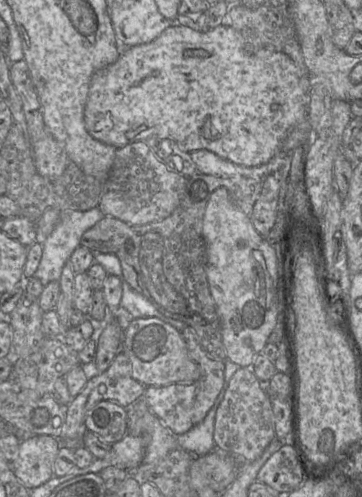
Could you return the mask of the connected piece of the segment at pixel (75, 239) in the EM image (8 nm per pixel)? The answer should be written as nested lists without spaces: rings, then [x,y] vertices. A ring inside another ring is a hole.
[[[97,207],[89,210],[60,210],[60,218],[47,238],[39,238],[37,242],[42,244],[42,257],[38,268],[33,276],[38,278],[42,285],[45,286],[51,281],[59,281],[61,272],[65,264],[68,262],[73,251],[79,246],[83,233],[94,226],[98,221],[104,218],[104,214]]]

